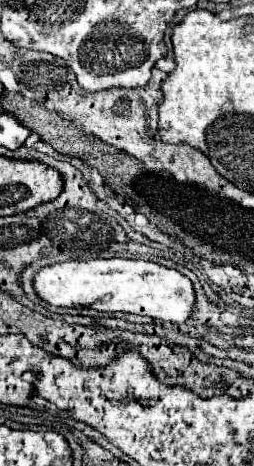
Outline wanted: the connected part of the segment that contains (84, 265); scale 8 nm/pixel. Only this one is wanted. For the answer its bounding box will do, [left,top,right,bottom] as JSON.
[32,258,194,324]

